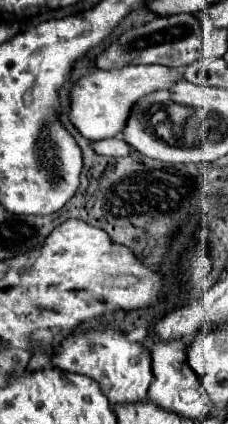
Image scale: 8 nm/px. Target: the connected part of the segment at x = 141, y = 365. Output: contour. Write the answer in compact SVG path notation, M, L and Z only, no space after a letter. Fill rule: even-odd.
M96 328L86 334L66 338L66 342L62 342L62 350L54 354L52 364L56 364L64 372L84 374L96 380L100 384L102 394L110 400L112 408L120 404L144 402L148 398L148 386L154 380L150 356L142 354L138 342L128 342L126 336L122 336L114 328Z

